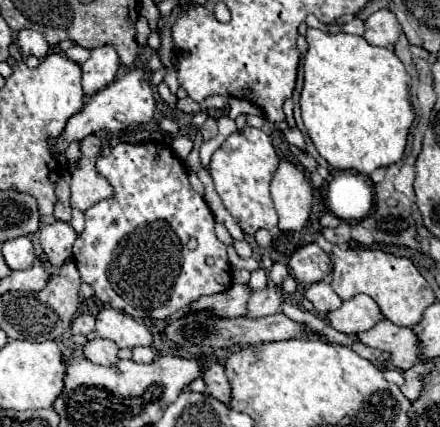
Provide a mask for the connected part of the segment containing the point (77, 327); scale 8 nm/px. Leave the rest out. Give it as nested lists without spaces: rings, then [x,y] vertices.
[[[80,315],[72,321],[72,333],[90,335],[94,331],[94,317],[92,315]]]

